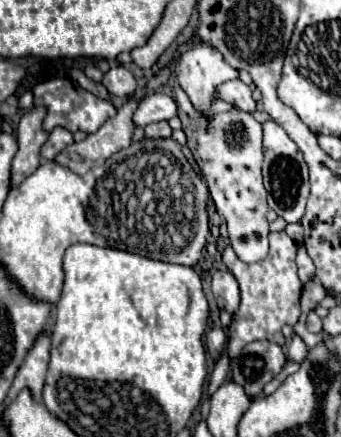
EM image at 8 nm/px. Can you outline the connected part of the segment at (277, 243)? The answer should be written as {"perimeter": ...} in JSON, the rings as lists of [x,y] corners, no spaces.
{"perimeter":[[[270,233],[270,253],[264,261],[256,265],[246,265],[240,261],[232,247],[226,247],[222,253],[224,265],[234,273],[238,285],[240,285],[240,307],[234,313],[232,325],[228,329],[228,355],[234,359],[240,355],[244,345],[258,341],[258,339],[268,339],[272,343],[282,345],[282,327],[284,325],[294,325],[300,317],[300,293],[302,293],[302,283],[296,273],[296,243],[284,233]]]}

